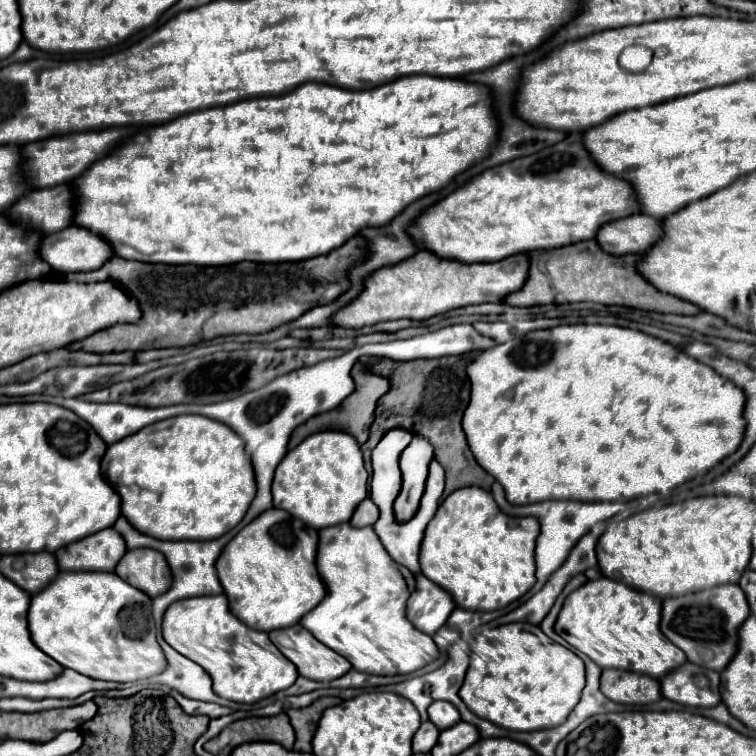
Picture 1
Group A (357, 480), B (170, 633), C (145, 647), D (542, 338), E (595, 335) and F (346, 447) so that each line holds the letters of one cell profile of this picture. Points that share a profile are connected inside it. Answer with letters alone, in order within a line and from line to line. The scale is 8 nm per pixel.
A F
B
C
D E

